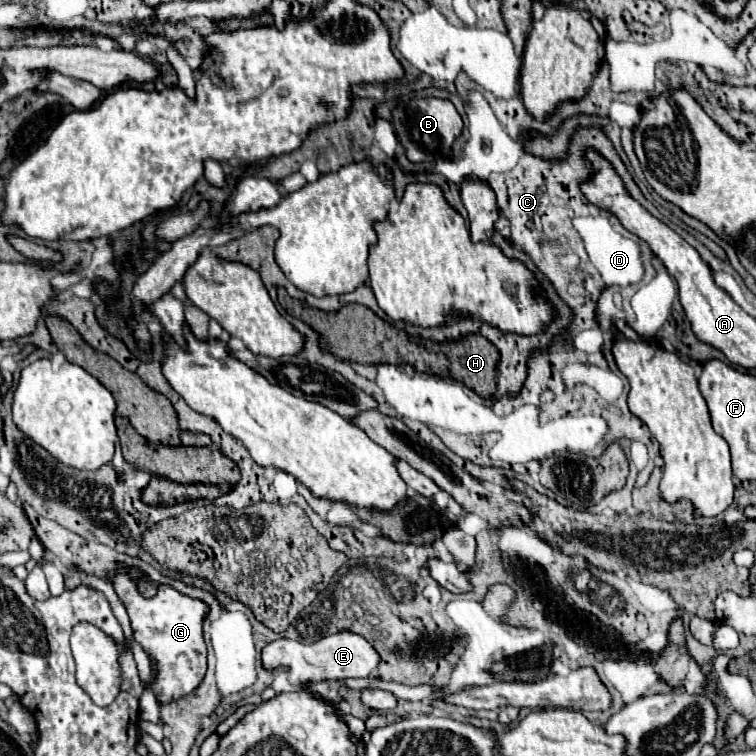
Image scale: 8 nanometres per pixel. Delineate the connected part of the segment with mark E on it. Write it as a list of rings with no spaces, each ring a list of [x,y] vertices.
[[[336,633],[330,637],[322,637],[320,641],[310,645],[302,645],[292,639],[278,639],[262,649],[262,667],[266,671],[276,671],[284,667],[292,685],[308,685],[314,681],[370,677],[378,667],[378,653],[374,653],[372,645],[356,633]]]

